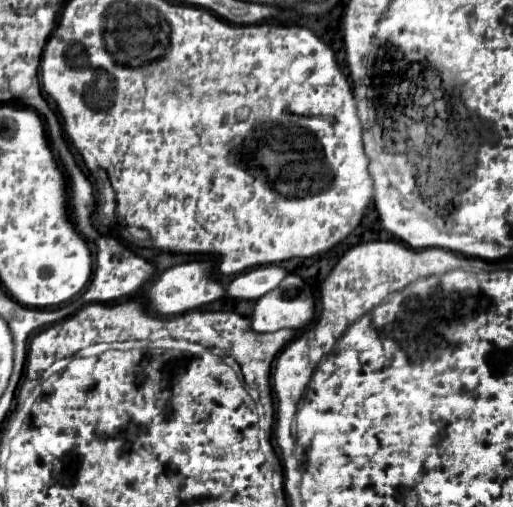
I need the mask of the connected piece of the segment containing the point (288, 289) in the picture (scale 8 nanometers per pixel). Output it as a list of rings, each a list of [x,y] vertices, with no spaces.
[[[287,275],[271,293],[263,295],[251,313],[251,329],[257,333],[269,333],[279,329],[303,329],[313,321],[315,301],[311,287],[297,275]]]

